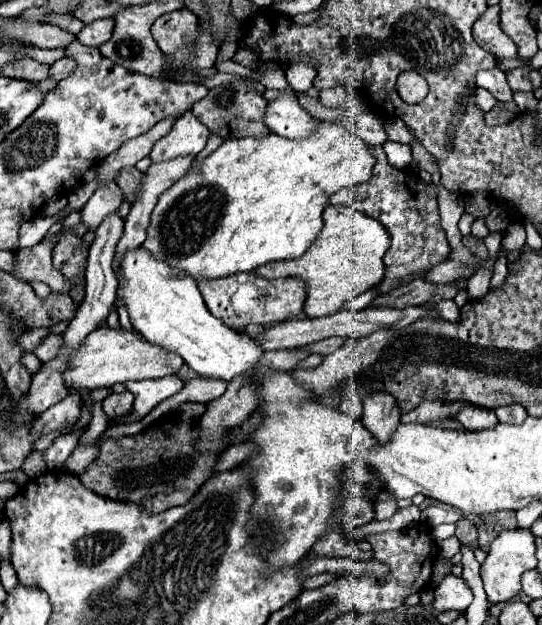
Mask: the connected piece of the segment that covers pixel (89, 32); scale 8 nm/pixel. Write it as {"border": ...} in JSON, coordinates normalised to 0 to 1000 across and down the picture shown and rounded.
{"border":[[[186,29],[161,38],[142,54],[142,64],[157,74],[186,74],[205,61],[205,54],[208,54],[208,29]]]}

